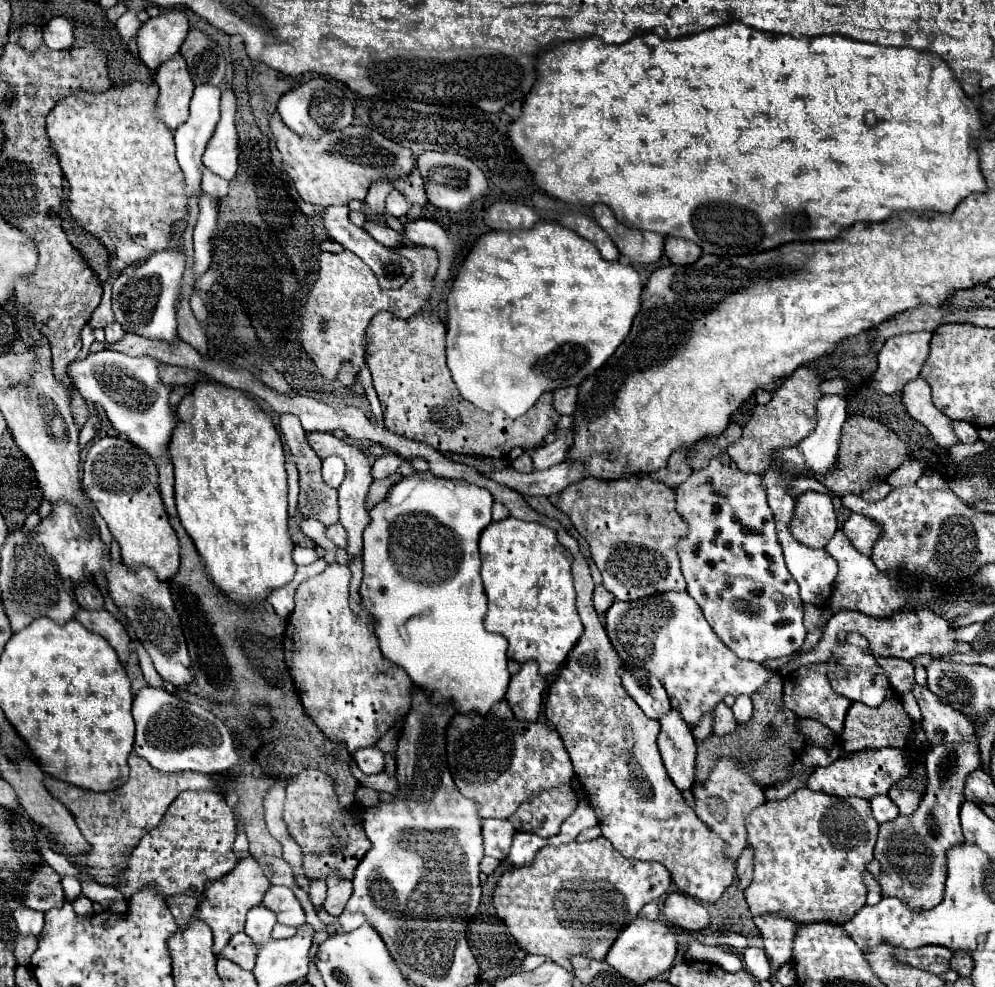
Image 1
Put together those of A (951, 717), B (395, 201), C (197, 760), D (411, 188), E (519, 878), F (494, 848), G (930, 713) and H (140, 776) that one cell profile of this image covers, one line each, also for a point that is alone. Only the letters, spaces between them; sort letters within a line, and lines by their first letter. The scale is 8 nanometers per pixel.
A G
B
C
D
E
F
H

